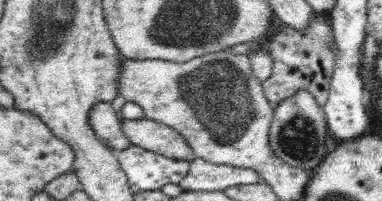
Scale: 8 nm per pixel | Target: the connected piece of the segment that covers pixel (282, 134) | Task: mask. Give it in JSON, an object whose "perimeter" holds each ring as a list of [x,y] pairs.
{"perimeter":[[[307,91],[284,99],[274,112],[274,120],[268,133],[271,151],[285,164],[301,168],[303,172],[313,174],[314,168],[319,167],[329,152],[335,150],[338,140],[331,136],[327,129],[324,108],[317,105],[315,97]]]}

